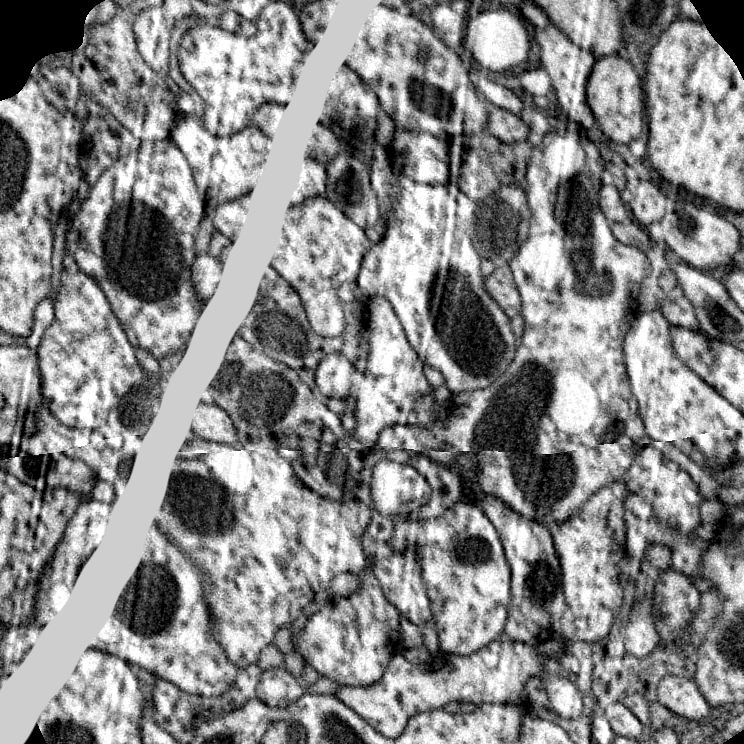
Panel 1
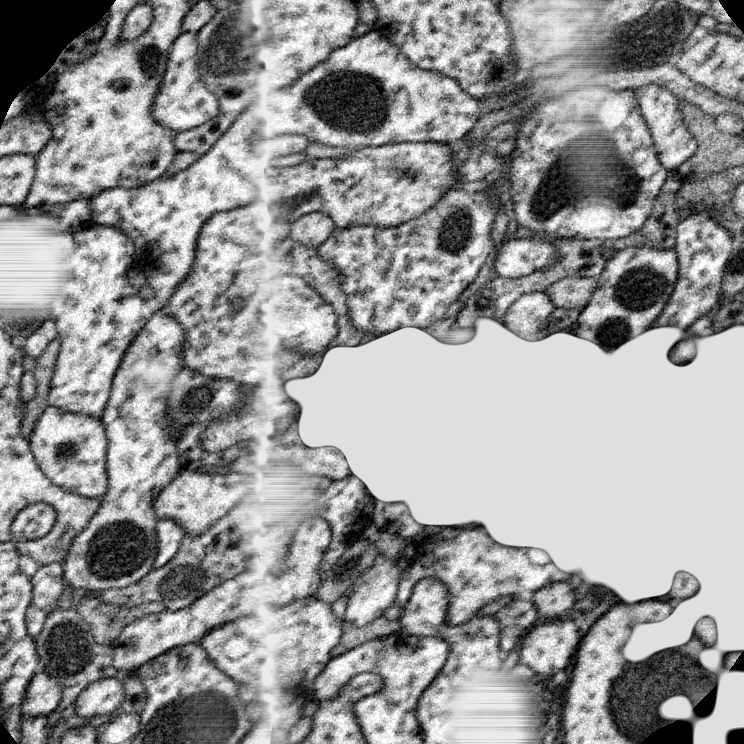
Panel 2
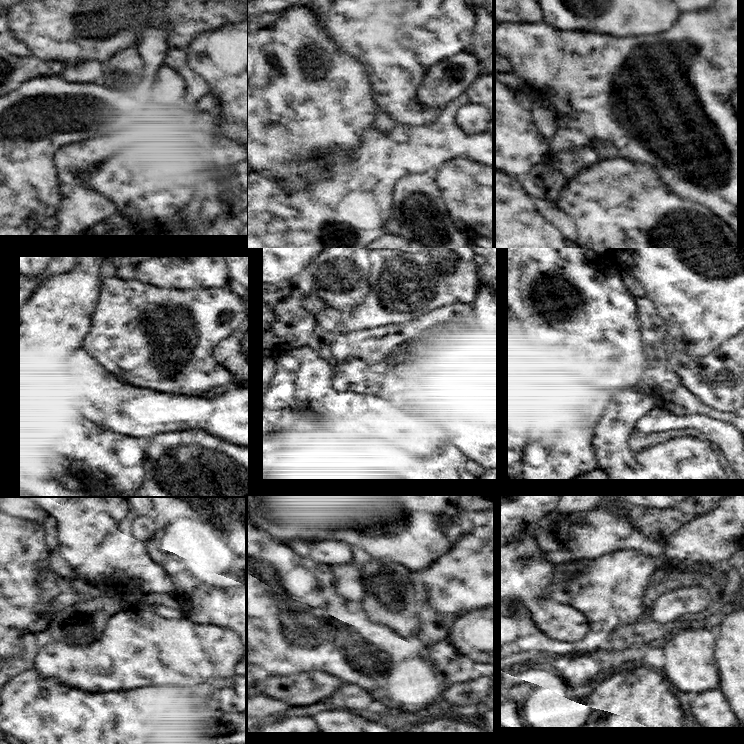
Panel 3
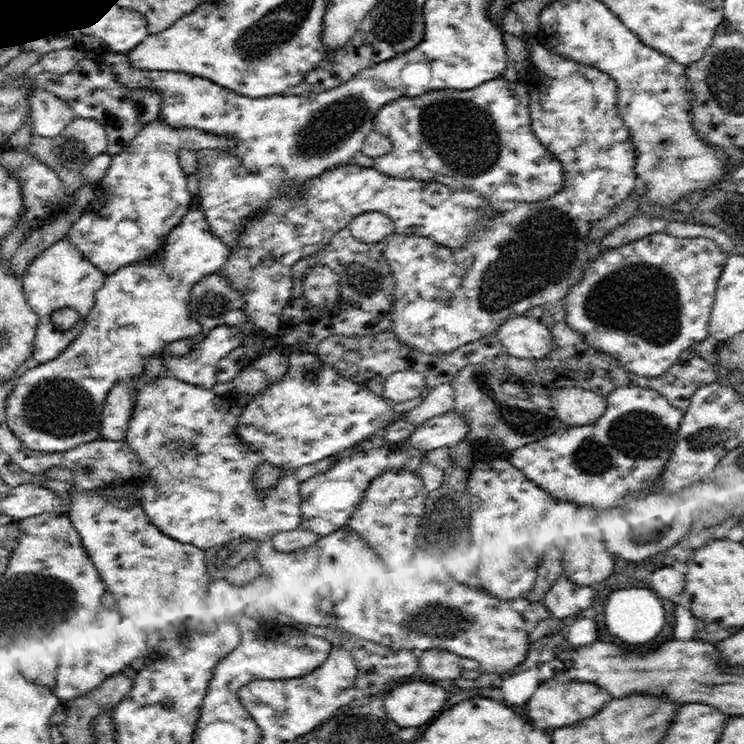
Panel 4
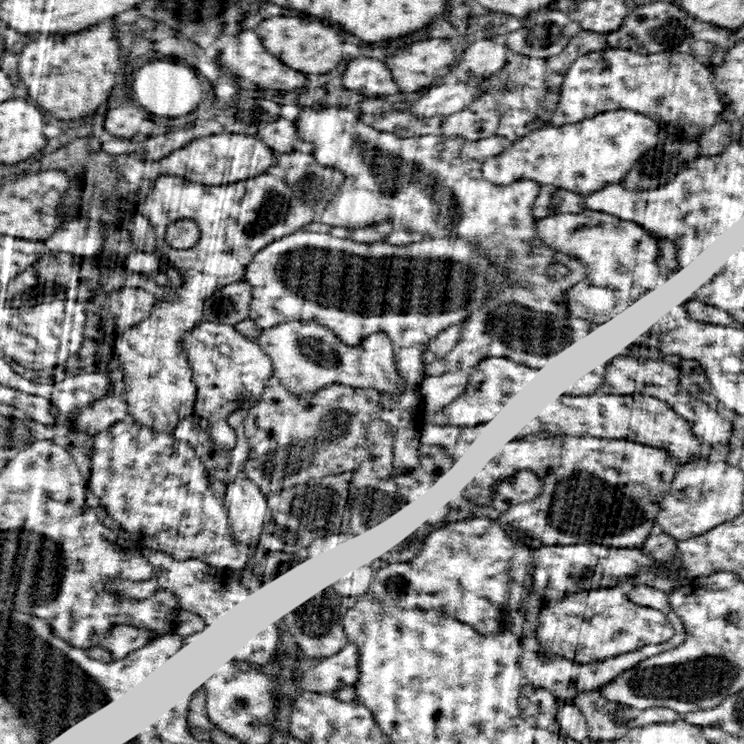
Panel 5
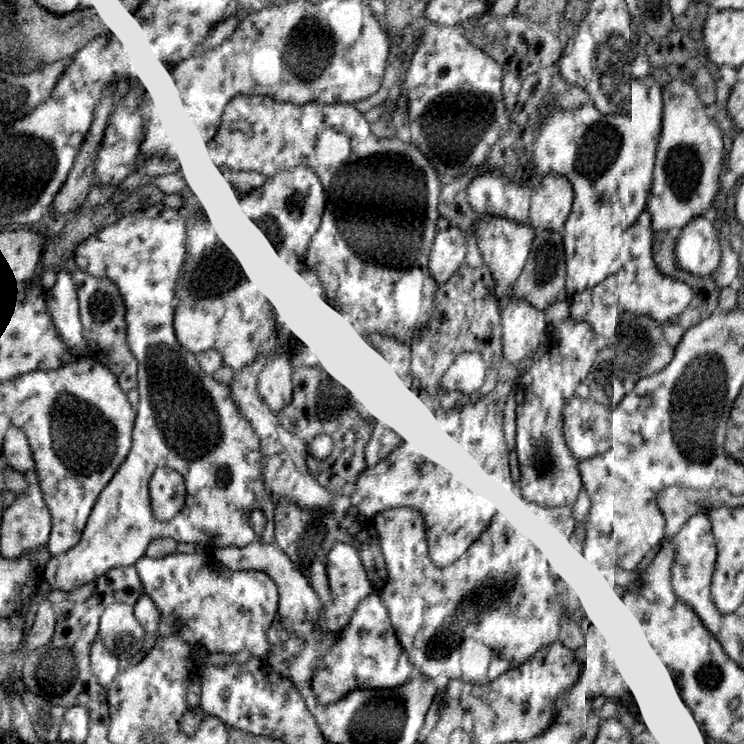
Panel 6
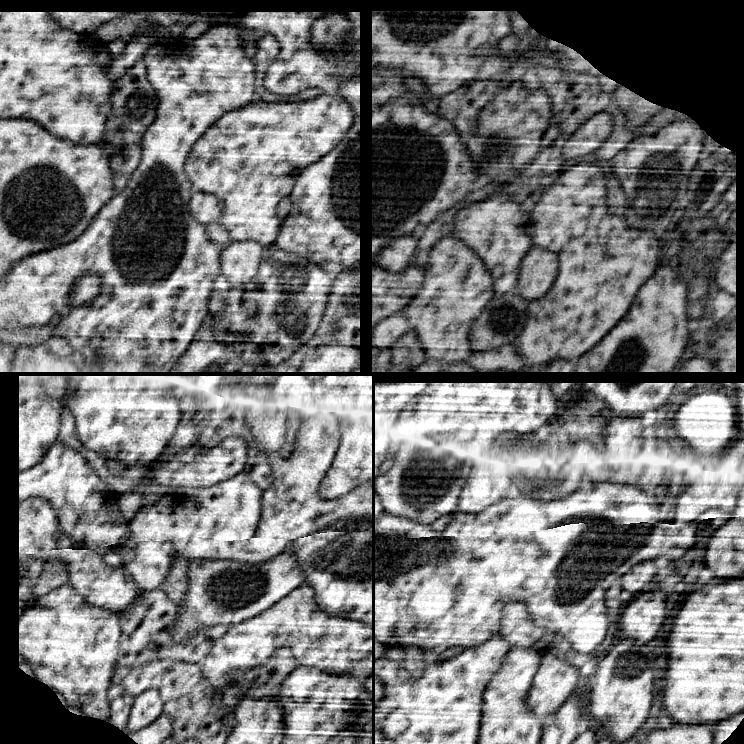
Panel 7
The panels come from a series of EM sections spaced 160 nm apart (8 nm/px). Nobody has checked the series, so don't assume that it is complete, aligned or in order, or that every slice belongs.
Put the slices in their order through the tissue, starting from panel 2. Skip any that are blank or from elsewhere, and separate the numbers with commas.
2, 4, 6, 7, 1, 3, 5

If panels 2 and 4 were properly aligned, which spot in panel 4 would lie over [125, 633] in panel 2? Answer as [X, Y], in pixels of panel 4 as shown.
[24, 484]

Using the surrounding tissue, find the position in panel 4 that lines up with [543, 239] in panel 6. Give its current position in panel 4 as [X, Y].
[548, 415]

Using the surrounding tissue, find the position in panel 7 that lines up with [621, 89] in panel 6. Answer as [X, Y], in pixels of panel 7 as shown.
[644, 218]

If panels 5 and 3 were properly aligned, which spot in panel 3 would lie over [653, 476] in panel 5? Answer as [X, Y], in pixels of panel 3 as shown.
[103, 354]

